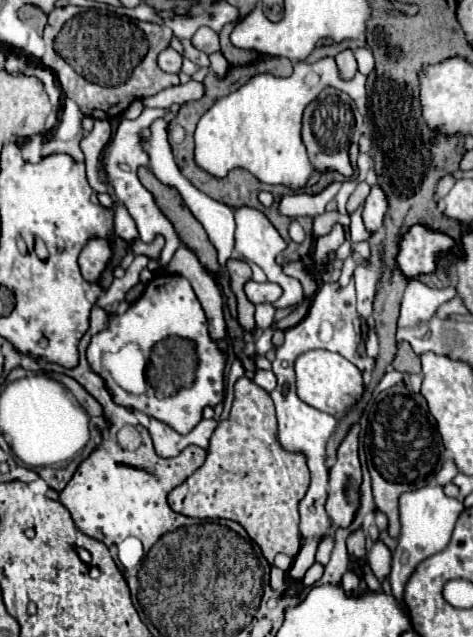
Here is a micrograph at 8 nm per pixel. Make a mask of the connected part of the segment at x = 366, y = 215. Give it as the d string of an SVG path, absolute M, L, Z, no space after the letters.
M373 186L371 194L363 204L363 222L367 232L375 234L381 228L385 212L387 212L387 200L383 198L383 190L379 190L379 186Z

